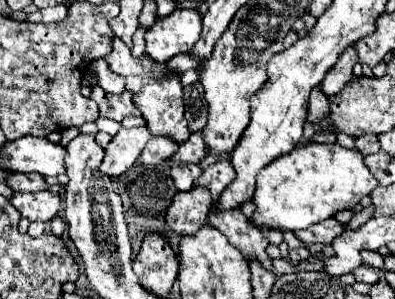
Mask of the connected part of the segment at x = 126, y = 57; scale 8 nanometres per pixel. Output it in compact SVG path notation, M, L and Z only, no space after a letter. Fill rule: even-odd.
M118 37L113 38L112 48L111 53L105 56L106 63L116 75L122 75L126 79L126 91L134 93L134 103L140 109L142 117L148 121L148 129L152 131L152 135L168 135L180 143L186 141L190 137L190 131L188 131L188 121L184 117L184 93L180 77L186 69L198 67L198 59L190 55L176 55L168 65L160 65L152 61L146 53L139 58L133 57L131 50ZM164 69L176 69L176 73L160 81L160 73L164 73Z

